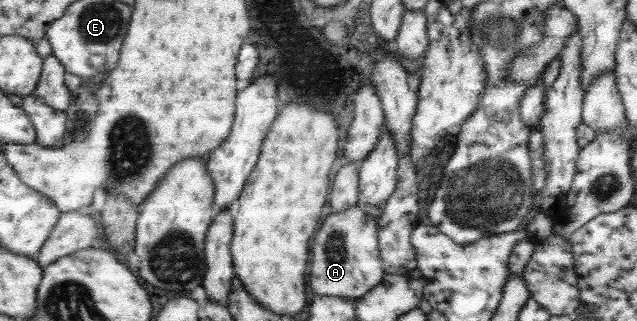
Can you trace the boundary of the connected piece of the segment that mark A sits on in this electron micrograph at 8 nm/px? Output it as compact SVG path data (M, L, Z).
M355 204L345 211L332 211L311 244L309 286L317 295L360 299L387 274L381 262L377 238L377 217Z

